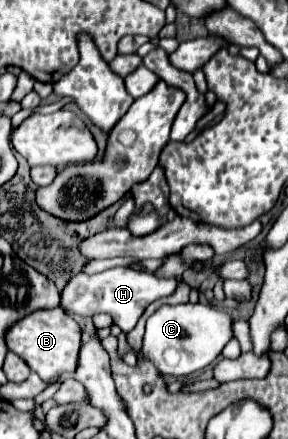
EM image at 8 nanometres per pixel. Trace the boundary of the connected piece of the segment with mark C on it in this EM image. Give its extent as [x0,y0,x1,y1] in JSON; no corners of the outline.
[142,302,234,376]

